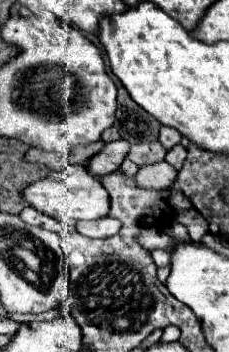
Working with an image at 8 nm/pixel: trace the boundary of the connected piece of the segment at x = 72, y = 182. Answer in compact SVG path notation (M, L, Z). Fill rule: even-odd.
M65 165L63 171L49 173L43 181L37 181L37 185L27 187L25 197L31 207L39 209L45 215L51 215L53 219L71 217L75 221L95 221L107 217L111 209L109 193L105 191L105 187L81 165Z

